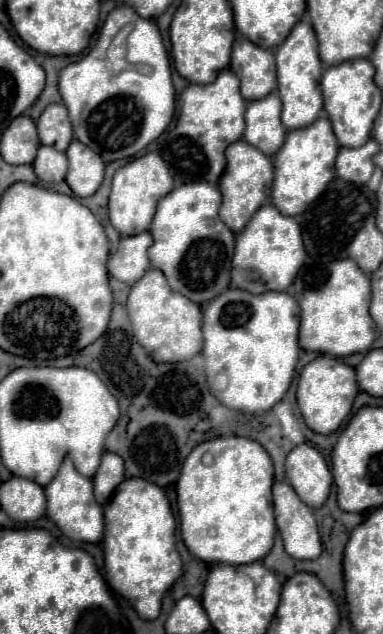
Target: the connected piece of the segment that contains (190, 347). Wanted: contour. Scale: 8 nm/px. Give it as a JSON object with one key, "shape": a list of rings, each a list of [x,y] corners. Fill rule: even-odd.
{"shape":[[[150,268],[132,288],[126,304],[134,338],[154,362],[184,362],[202,350],[202,310],[184,294],[170,290],[164,274]]]}

